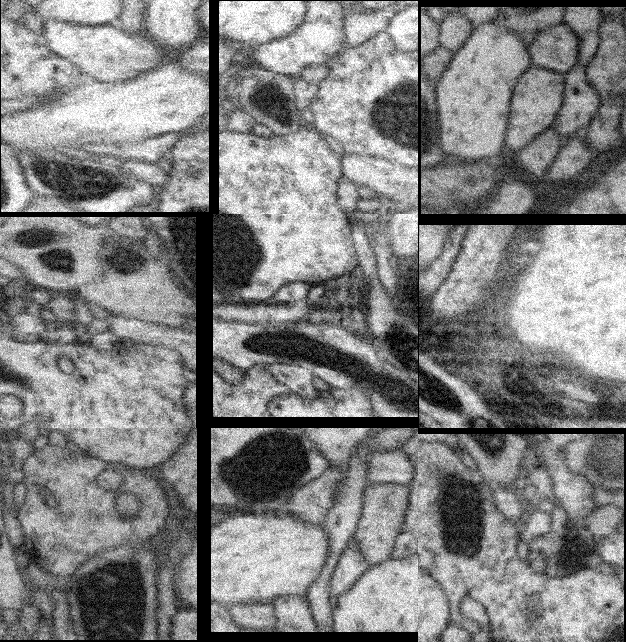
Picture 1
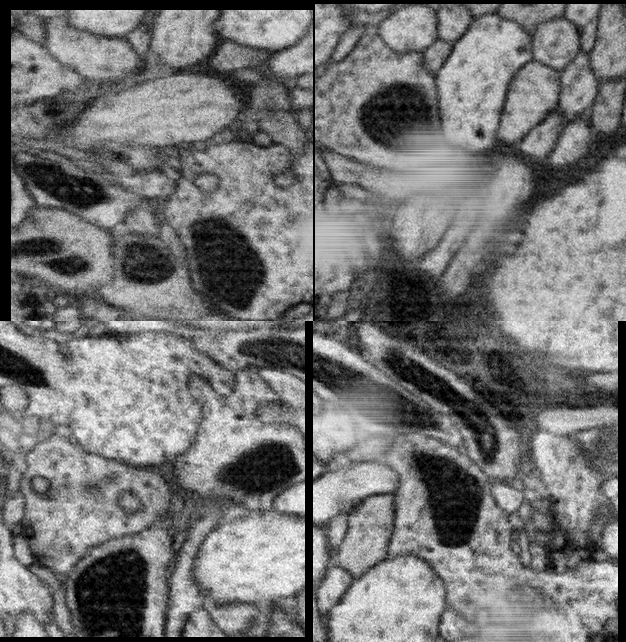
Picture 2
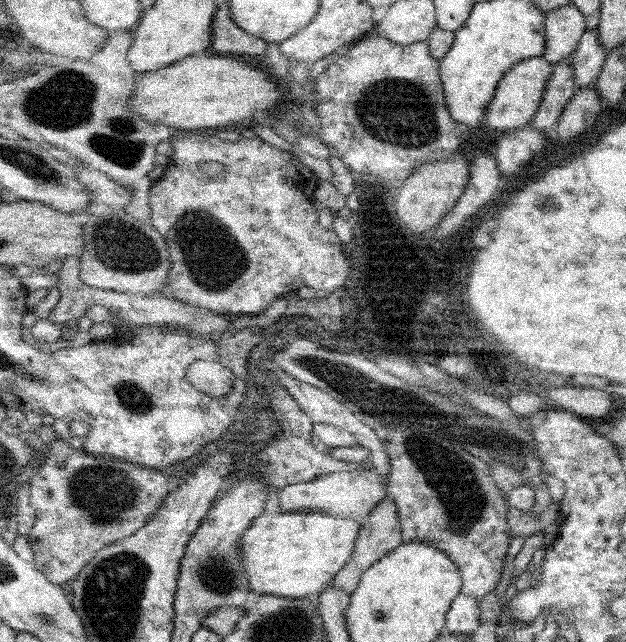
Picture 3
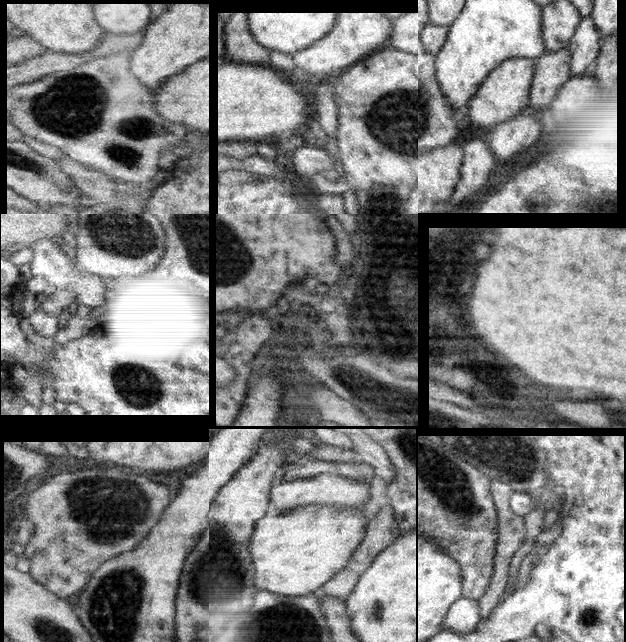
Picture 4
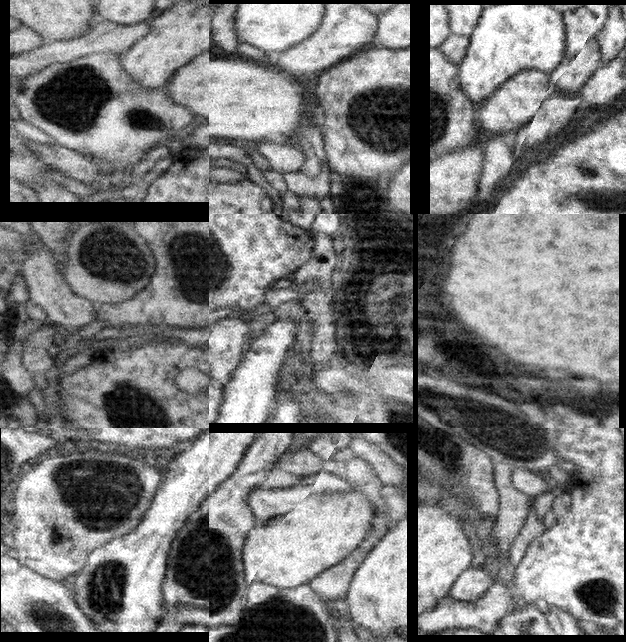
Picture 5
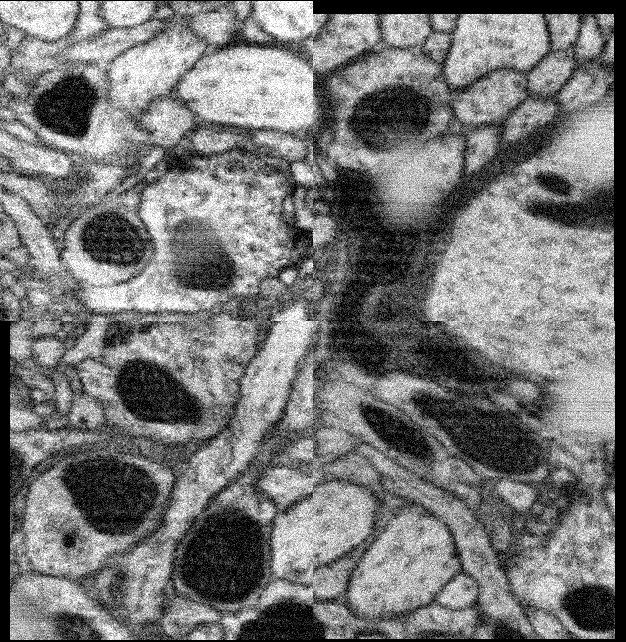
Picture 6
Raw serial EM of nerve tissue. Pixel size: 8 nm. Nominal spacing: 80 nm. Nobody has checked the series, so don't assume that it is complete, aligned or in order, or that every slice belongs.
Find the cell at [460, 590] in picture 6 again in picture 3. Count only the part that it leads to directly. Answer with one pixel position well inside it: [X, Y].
[465, 618]

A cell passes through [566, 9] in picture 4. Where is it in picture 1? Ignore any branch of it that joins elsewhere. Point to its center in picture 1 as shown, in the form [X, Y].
[557, 49]

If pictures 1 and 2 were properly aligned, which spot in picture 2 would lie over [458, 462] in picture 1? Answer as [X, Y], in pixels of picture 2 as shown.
[453, 455]

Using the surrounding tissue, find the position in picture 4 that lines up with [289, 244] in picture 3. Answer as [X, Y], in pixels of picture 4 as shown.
[296, 241]

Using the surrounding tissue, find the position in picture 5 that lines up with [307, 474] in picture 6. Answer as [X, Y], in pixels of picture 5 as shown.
[282, 488]

